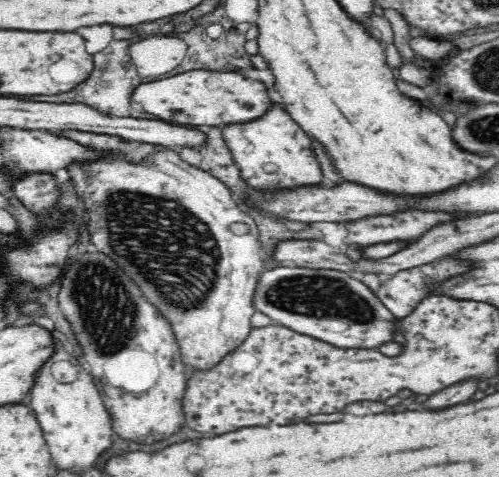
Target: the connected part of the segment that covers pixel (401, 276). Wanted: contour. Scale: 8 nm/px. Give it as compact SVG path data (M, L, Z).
M439 259L431 265L423 265L423 267L413 267L409 271L399 271L395 277L389 279L389 283L383 283L379 287L379 297L381 297L381 303L393 313L397 315L399 319L405 319L409 315L415 313L415 309L429 297L429 293L433 293L433 287L441 281L447 281L455 275L461 275L461 273L469 273L473 271L471 263L469 261L455 261L455 259Z

